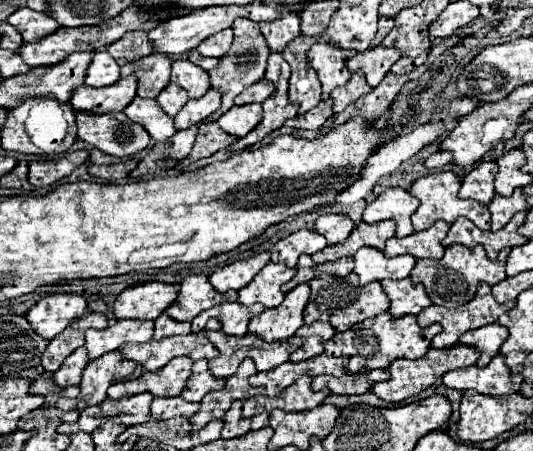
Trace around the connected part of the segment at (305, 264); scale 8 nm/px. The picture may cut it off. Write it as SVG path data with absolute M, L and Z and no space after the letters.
M301 255L299 263L297 263L297 275L281 287L283 293L289 293L299 283L307 283L307 281L315 279L315 271L317 271L317 265L313 263L313 259L309 255Z

